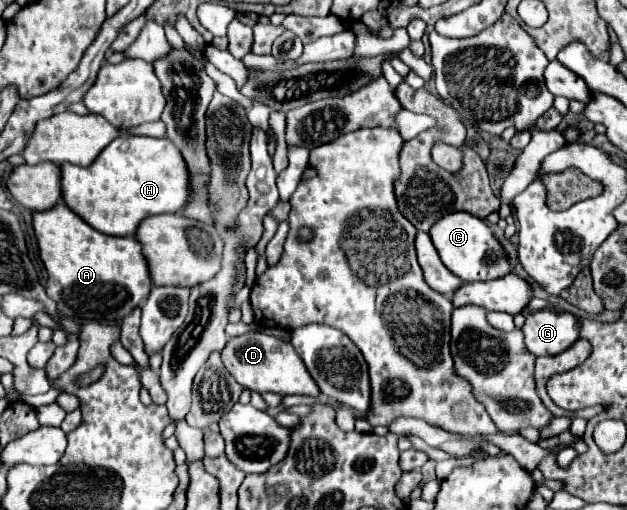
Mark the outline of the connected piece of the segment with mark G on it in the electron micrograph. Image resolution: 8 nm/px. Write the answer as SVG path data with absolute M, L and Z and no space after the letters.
M543 309L527 315L523 333L525 345L533 355L559 355L579 339L581 319L567 311L555 313Z

